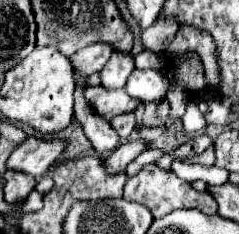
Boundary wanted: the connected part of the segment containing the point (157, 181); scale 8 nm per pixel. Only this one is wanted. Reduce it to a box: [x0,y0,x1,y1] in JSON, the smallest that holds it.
[123,166,217,218]

